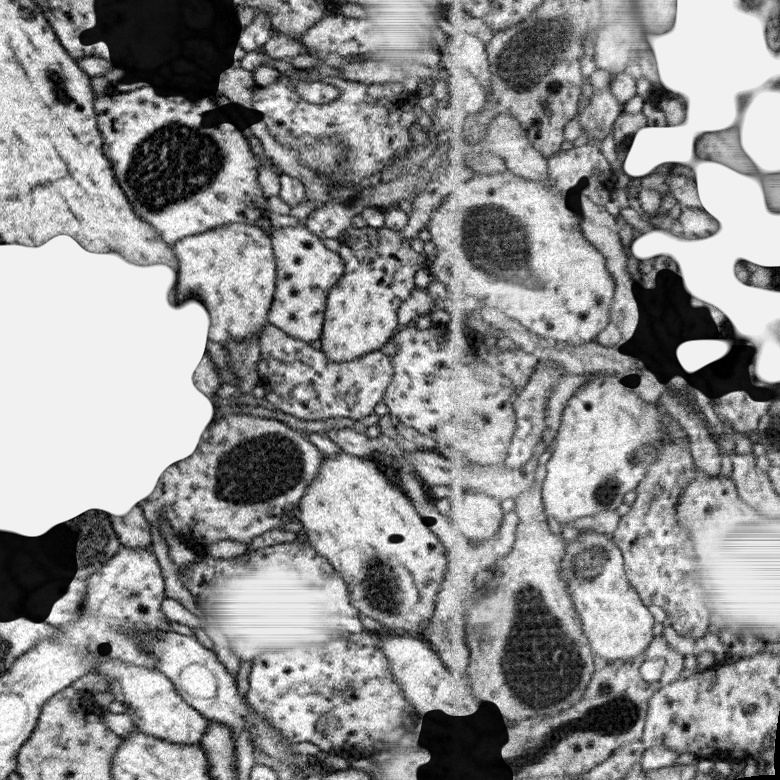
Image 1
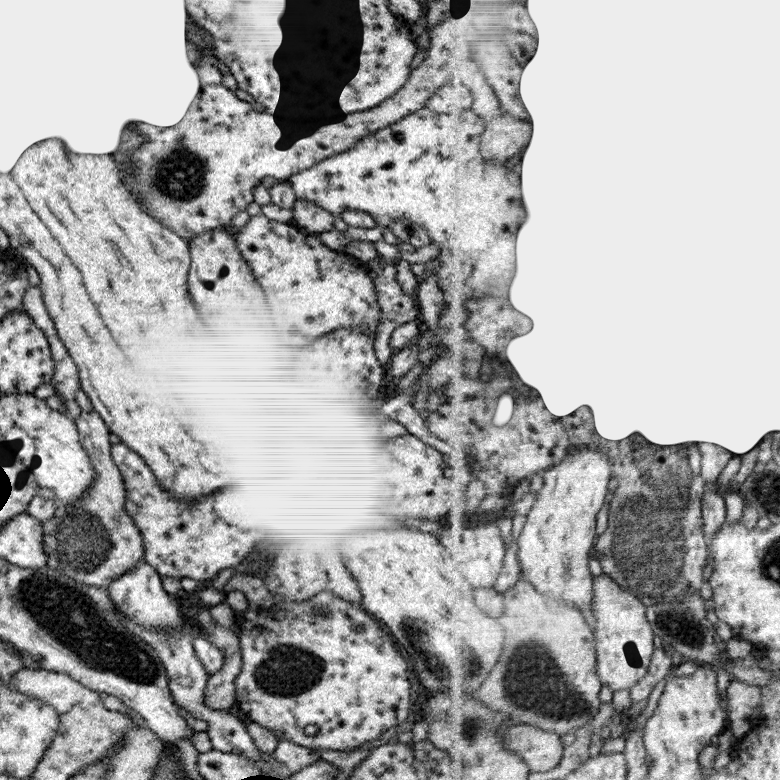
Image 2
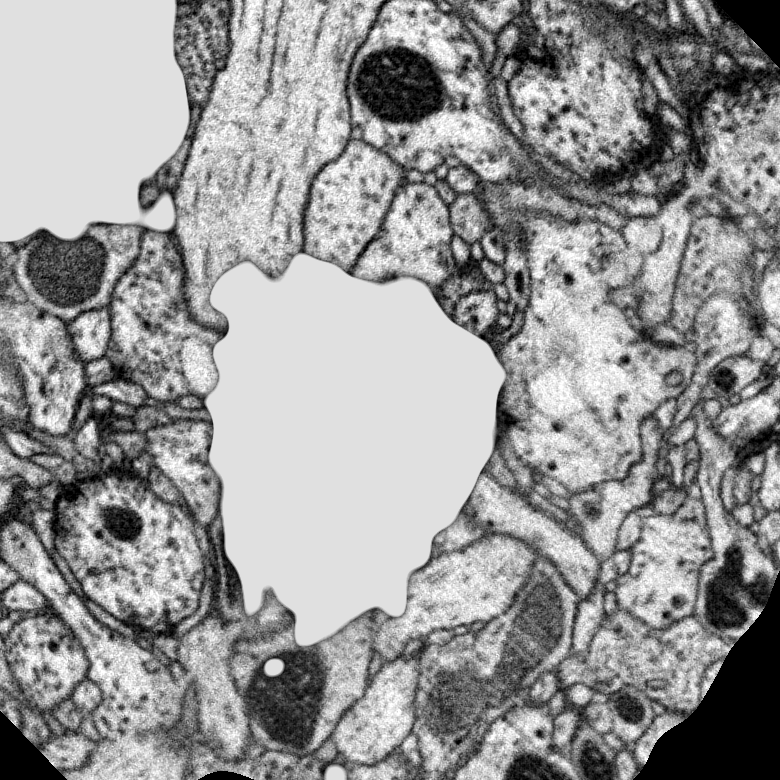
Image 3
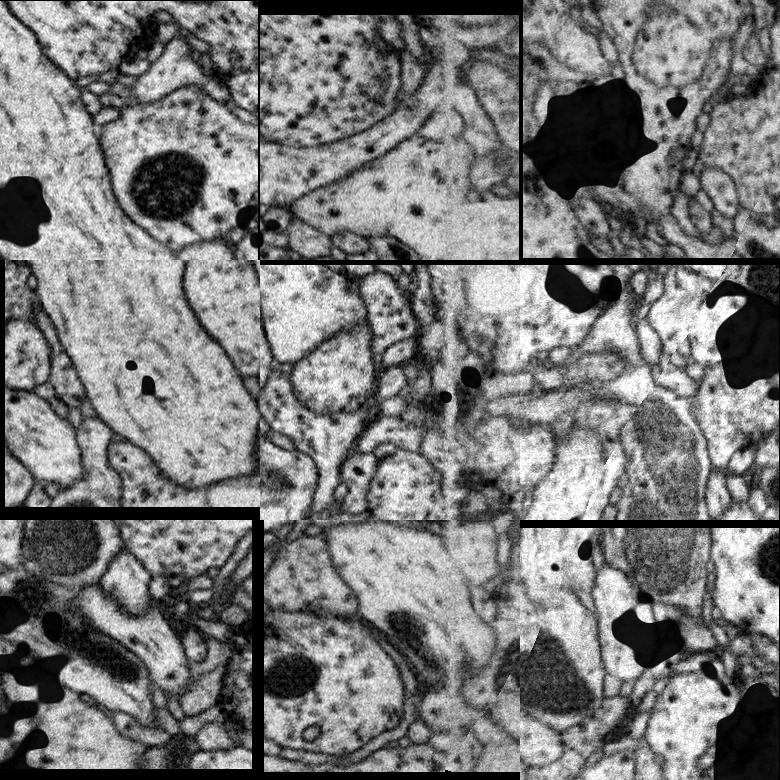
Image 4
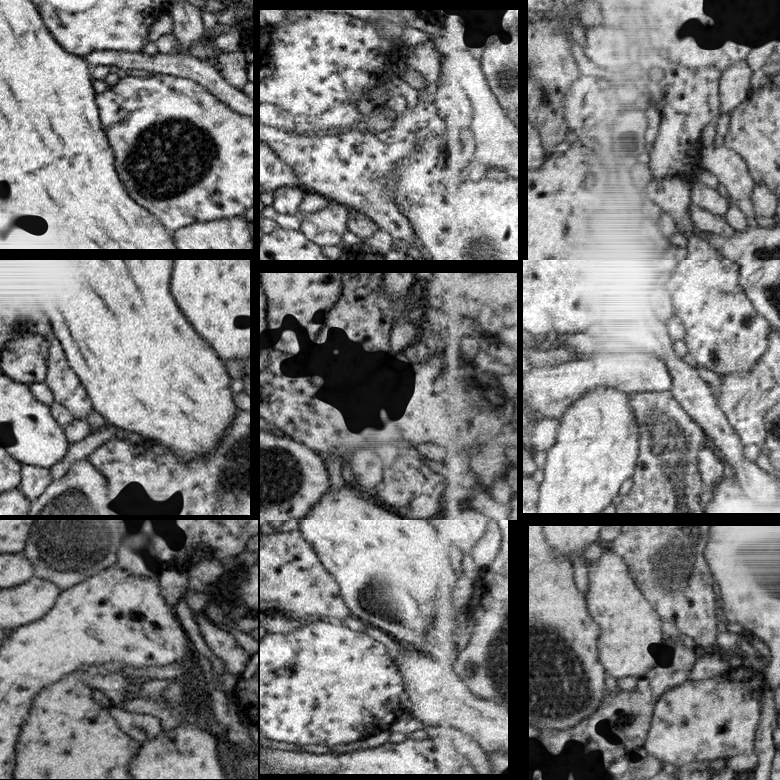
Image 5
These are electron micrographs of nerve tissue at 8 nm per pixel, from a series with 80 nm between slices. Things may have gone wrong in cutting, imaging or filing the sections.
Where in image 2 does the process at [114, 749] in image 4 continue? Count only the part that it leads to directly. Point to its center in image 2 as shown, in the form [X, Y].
[87, 731]

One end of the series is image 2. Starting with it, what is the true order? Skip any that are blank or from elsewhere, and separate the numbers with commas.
2, 4, 3, 5, 1

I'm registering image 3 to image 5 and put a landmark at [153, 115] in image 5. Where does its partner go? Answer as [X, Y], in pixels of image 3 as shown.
[420, 41]

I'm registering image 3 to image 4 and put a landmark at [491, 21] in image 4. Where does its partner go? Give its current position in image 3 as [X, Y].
[749, 195]

